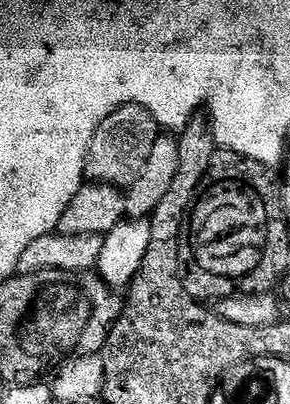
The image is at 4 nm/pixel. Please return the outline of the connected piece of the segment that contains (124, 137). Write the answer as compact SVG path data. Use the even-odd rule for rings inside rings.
M122 105L96 131L90 144L86 162L86 177L99 185L117 185L128 187L143 180L142 173L151 168L160 145L160 127L148 110L139 105ZM155 148L155 151L154 151Z

